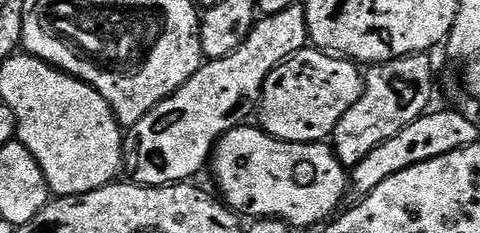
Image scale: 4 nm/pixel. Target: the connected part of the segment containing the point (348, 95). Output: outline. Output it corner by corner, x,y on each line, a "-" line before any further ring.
304,49
279,64
263,83
257,119
268,135
290,143
322,143
330,140
341,117
352,109
363,91
364,72
352,60
329,51

